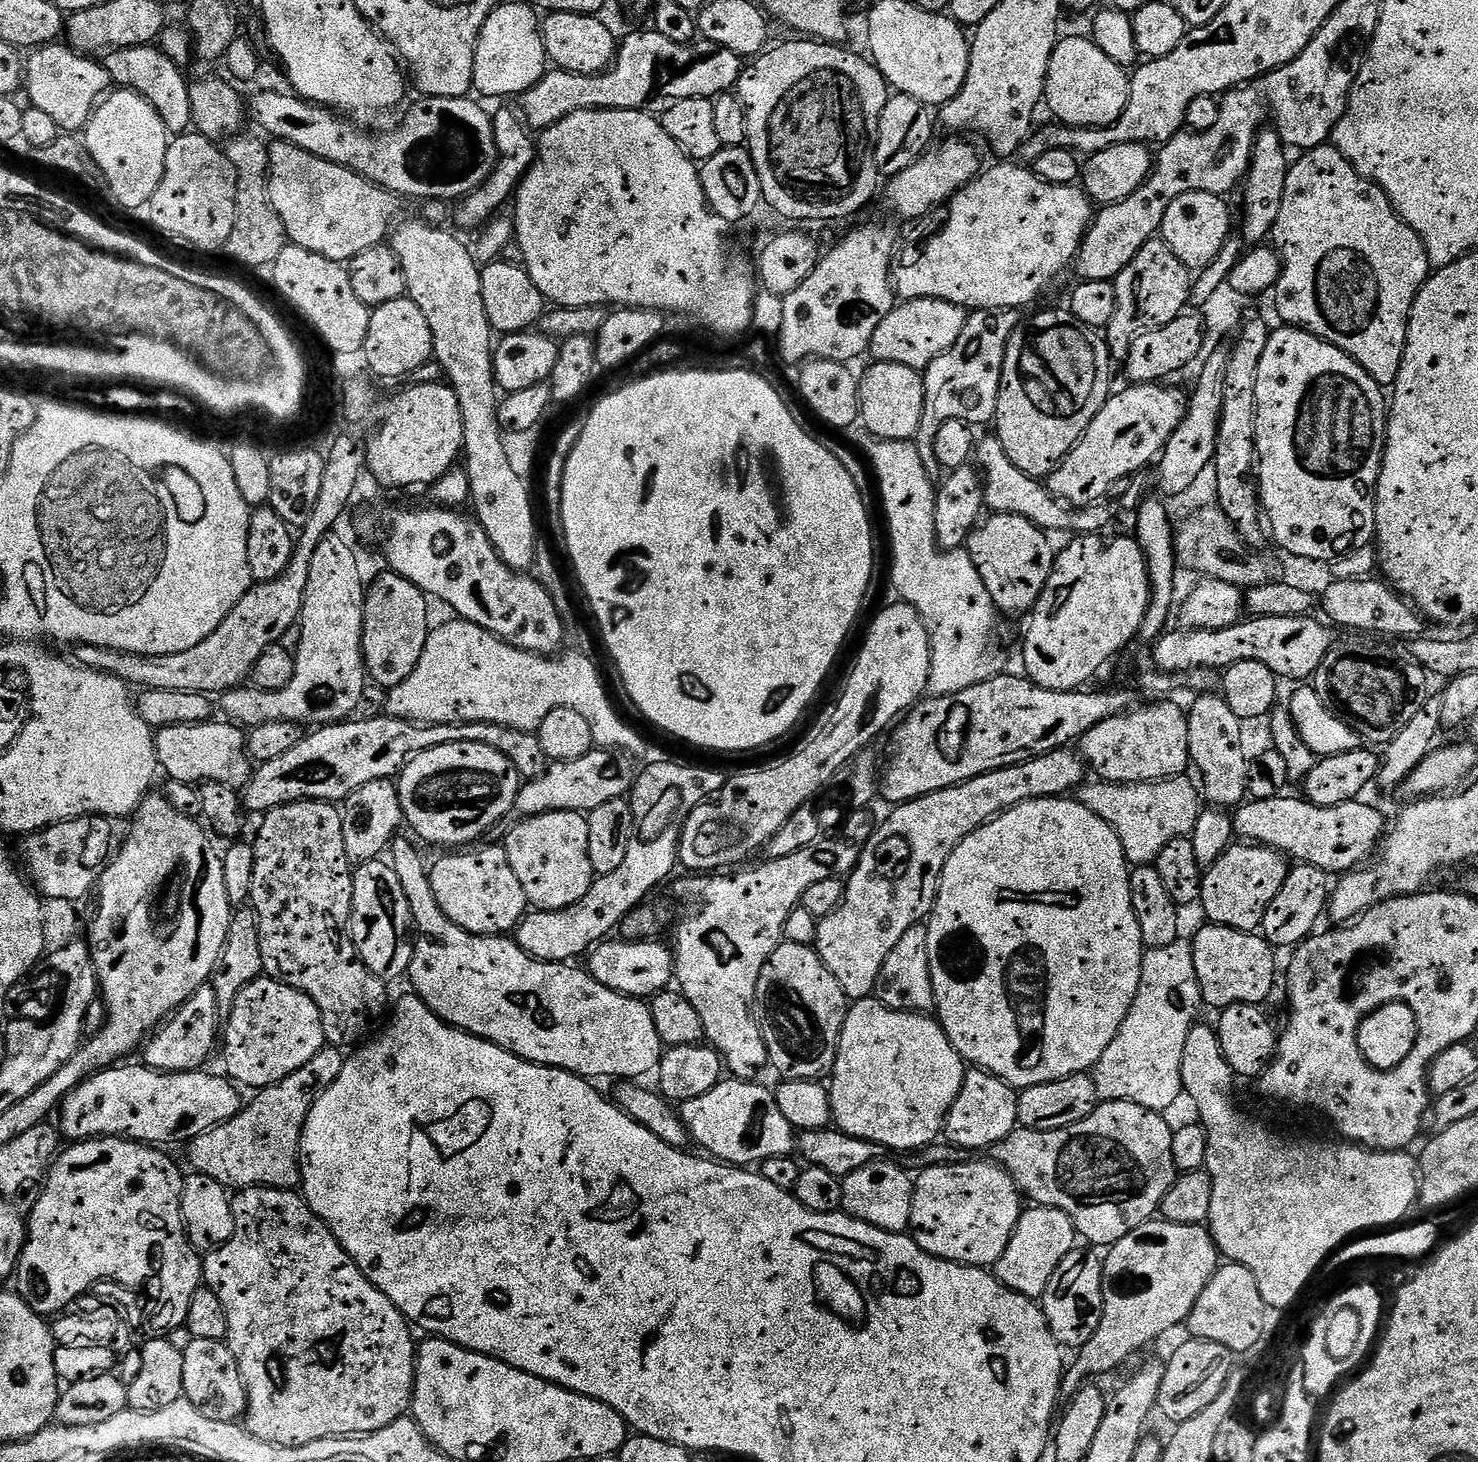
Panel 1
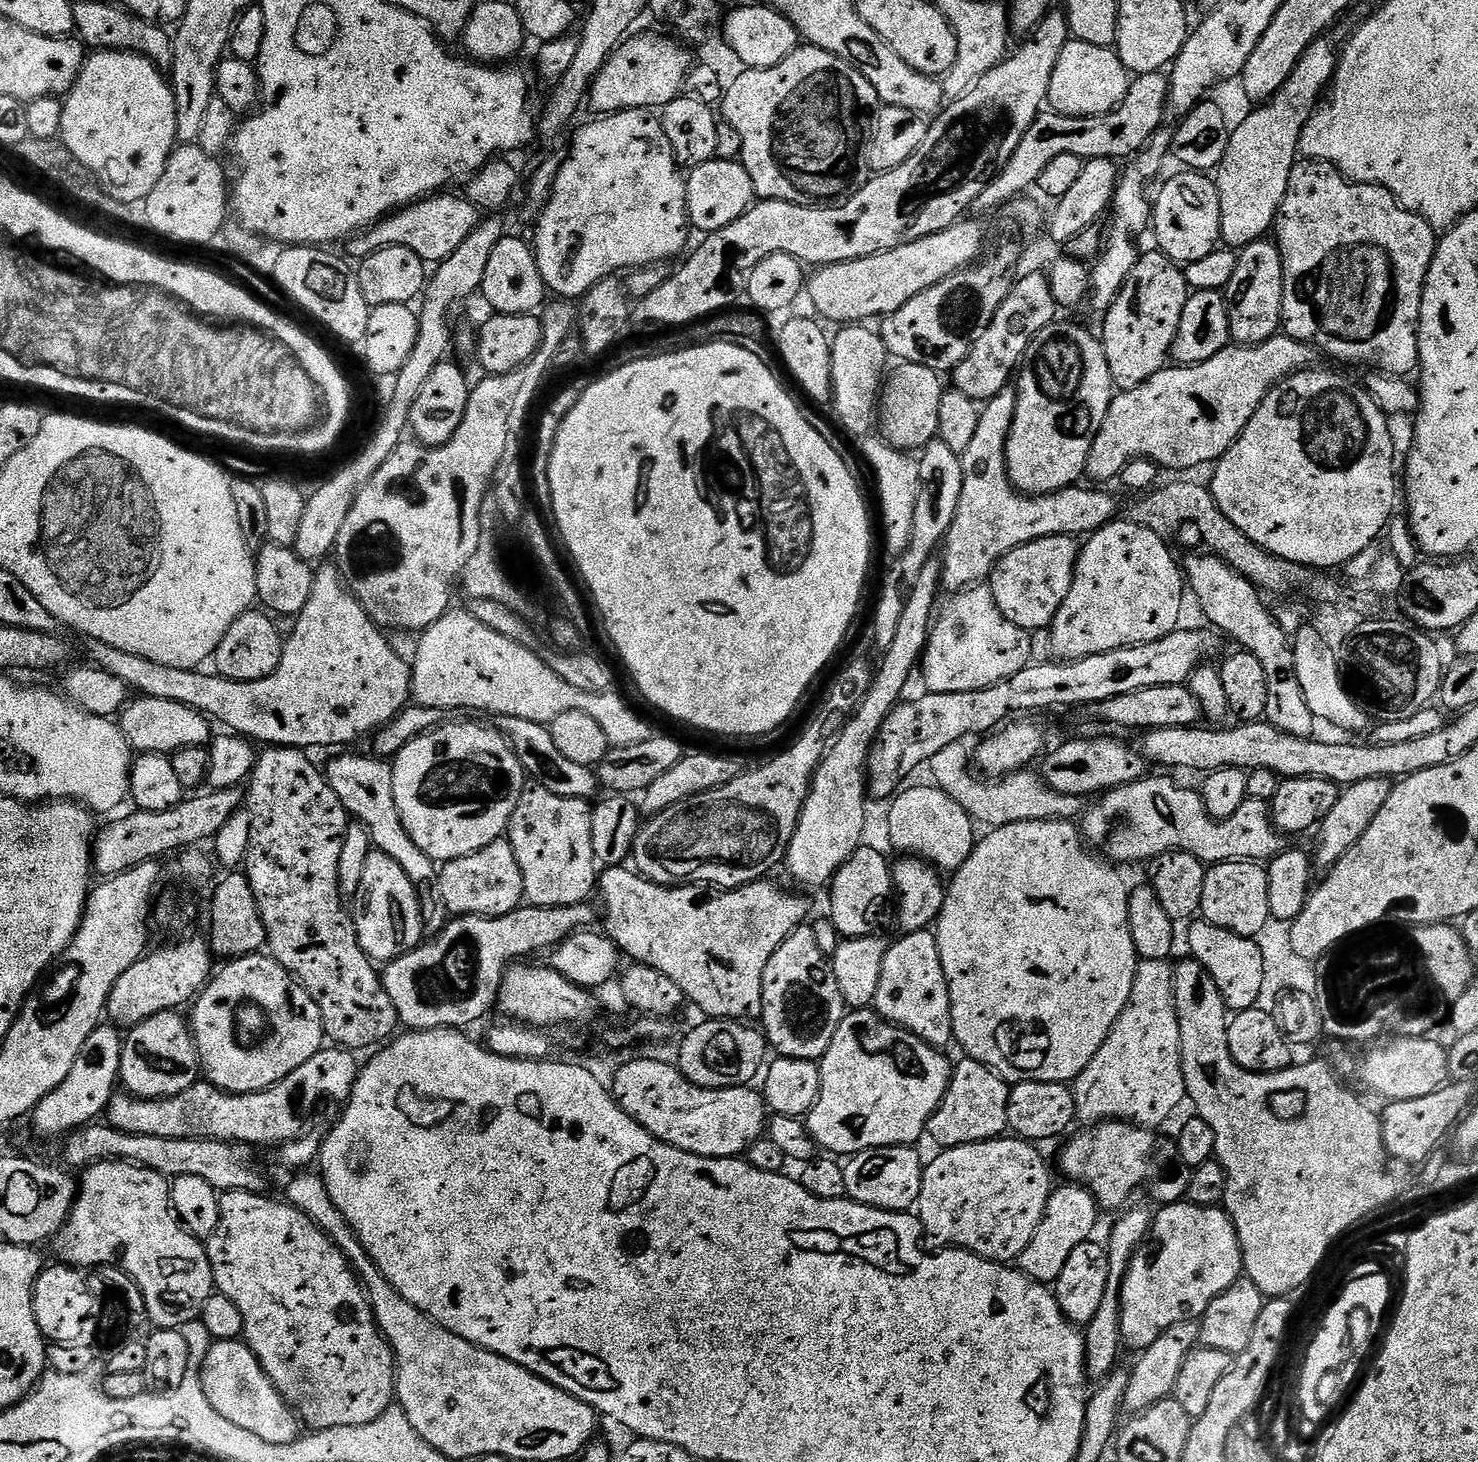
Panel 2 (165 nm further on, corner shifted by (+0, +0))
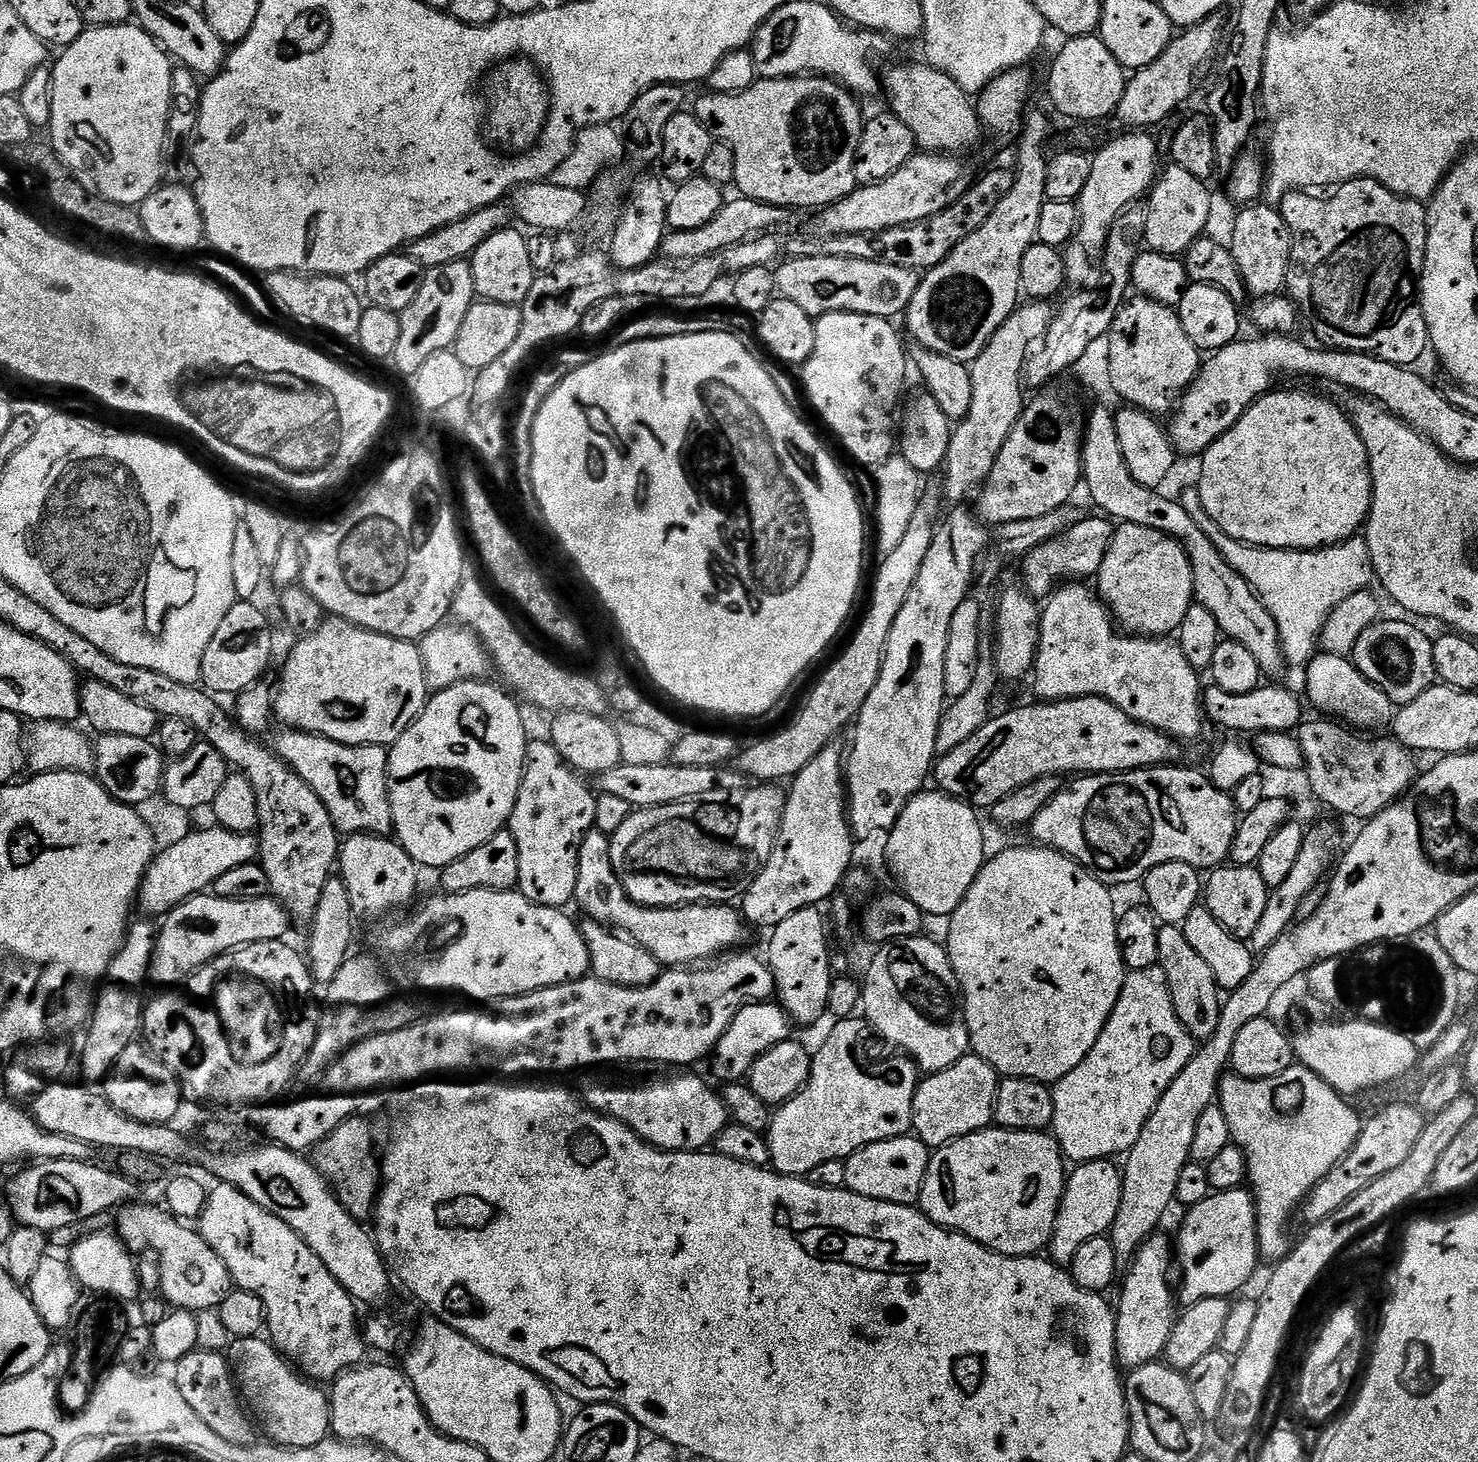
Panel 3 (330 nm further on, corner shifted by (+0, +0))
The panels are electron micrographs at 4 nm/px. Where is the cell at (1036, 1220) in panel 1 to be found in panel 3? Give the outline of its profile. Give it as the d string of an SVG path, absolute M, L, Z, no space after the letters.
M1111 1159L1091 1160L1085 1164L1075 1165L1067 1173L1058 1218L1052 1231L1050 1245L1052 1263L1061 1266L1071 1265L1074 1254L1078 1254L1078 1249L1084 1243L1090 1242L1090 1238L1111 1233L1112 1223L1118 1214L1118 1202L1122 1202L1124 1185L1121 1169L1117 1165L1115 1168L1112 1164L1115 1163Z

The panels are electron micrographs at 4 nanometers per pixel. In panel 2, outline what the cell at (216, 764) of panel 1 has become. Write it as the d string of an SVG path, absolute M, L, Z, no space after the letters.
M140 696L133 699L124 705L118 723L129 746L140 754L171 754L180 748L203 748L214 736L213 725L204 713L178 702L166 702L166 698Z

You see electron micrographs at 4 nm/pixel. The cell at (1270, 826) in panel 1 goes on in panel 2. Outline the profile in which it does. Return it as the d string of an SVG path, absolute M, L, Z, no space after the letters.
M1145 775L1144 779L1124 784L1121 788L1111 789L1087 805L1082 817L1082 835L1093 849L1101 848L1105 852L1103 855L1113 865L1136 864L1139 860L1151 862L1167 852L1194 854L1194 858L1198 858L1205 866L1235 860L1267 862L1284 851L1285 837L1272 822L1269 801L1246 799L1242 806L1238 806L1238 810L1234 810L1234 814L1230 814L1230 818L1216 820L1206 810L1203 795L1197 789L1195 792L1194 789L1183 788L1164 776L1152 775Z

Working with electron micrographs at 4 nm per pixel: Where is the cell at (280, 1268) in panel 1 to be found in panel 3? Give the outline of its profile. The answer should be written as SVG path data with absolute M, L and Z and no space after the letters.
M217 1183L208 1193L208 1201L202 1210L198 1221L198 1231L222 1258L226 1270L232 1275L232 1283L236 1288L246 1290L258 1298L262 1298L266 1313L266 1332L271 1344L292 1366L299 1370L309 1381L322 1382L320 1380L335 1381L345 1369L355 1368L365 1359L366 1341L362 1335L361 1325L356 1325L356 1311L358 1305L350 1293L341 1286L322 1266L322 1258L302 1242L282 1218L274 1218L258 1202L254 1202L246 1194L242 1194L234 1186Z

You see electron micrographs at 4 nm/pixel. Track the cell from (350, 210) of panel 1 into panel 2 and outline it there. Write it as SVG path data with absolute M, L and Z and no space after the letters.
M448 195L425 196L423 200L396 209L377 224L373 224L366 234L351 241L353 254L356 258L363 258L380 248L402 246L414 250L414 254L418 254L418 258L422 258L429 265L442 263L450 258L450 254L454 254L454 250L458 250L458 246L462 246L462 242L466 242L466 238L470 238L482 219L480 209L472 205L467 195Z

